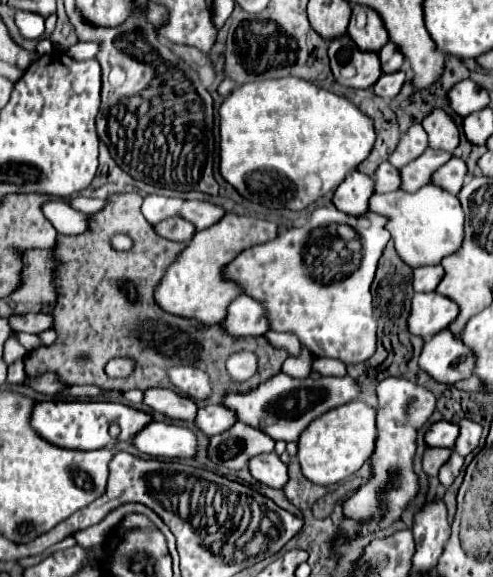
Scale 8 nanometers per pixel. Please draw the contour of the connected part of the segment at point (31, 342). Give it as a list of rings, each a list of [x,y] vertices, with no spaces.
[[[16,332],[16,338],[18,338],[18,342],[28,350],[28,352],[32,352],[34,348],[38,348],[38,346],[42,346],[42,342],[40,342],[40,338],[38,336],[34,336],[34,334],[24,334],[24,332]]]

